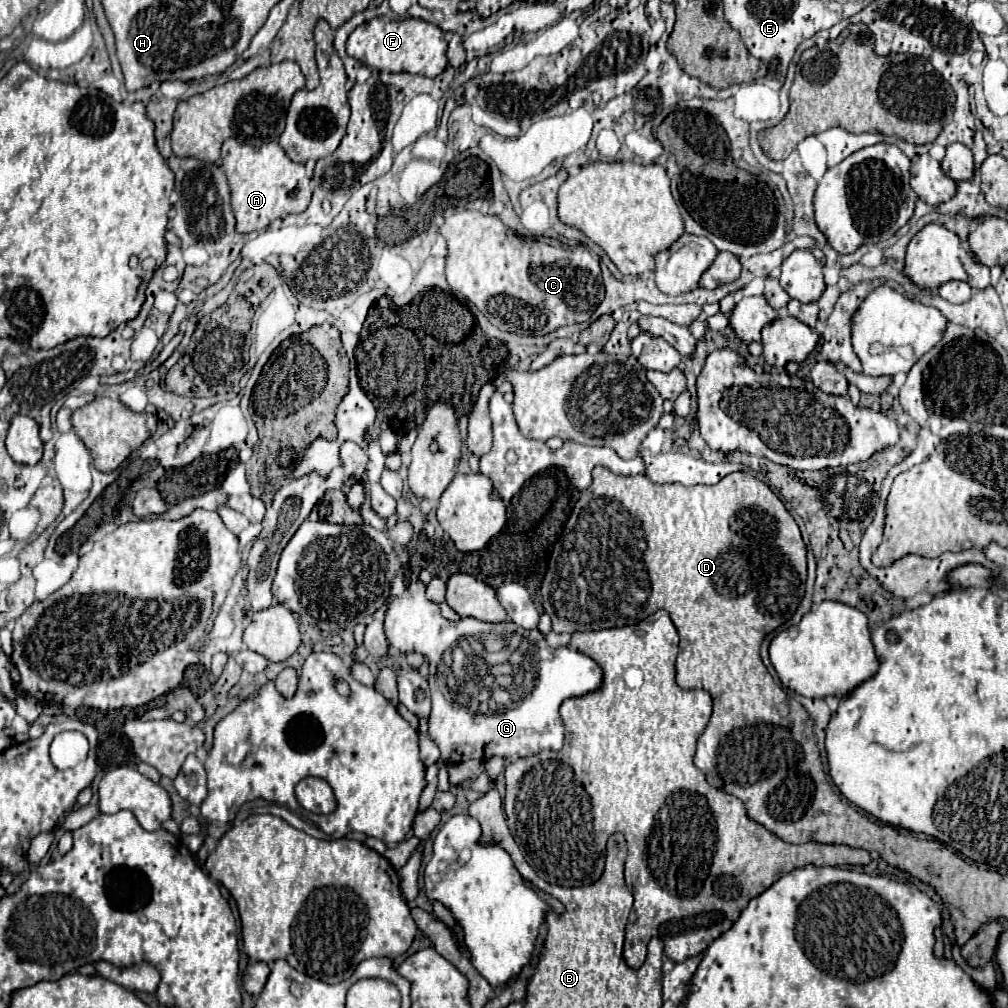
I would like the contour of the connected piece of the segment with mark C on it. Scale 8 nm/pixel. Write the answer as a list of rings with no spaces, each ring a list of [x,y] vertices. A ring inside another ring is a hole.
[[[475,209],[457,211],[445,217],[439,233],[447,239],[447,281],[451,289],[463,293],[495,327],[517,335],[547,335],[563,325],[589,321],[605,297],[599,259],[585,247],[567,247],[549,239],[521,237],[501,223],[499,217],[483,215]]]

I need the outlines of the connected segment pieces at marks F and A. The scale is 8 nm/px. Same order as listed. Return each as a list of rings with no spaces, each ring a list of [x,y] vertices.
[[[375,17],[359,25],[347,39],[347,53],[359,59],[369,69],[387,71],[407,71],[425,77],[437,77],[447,67],[447,41],[441,27],[423,19],[403,19],[391,21],[385,17]]]
[[[227,139],[221,149],[221,161],[229,179],[231,209],[235,213],[239,233],[265,229],[275,219],[307,209],[311,201],[311,183],[305,173],[305,165],[291,161],[277,141],[269,141],[255,149],[253,145],[239,145],[235,139]]]

